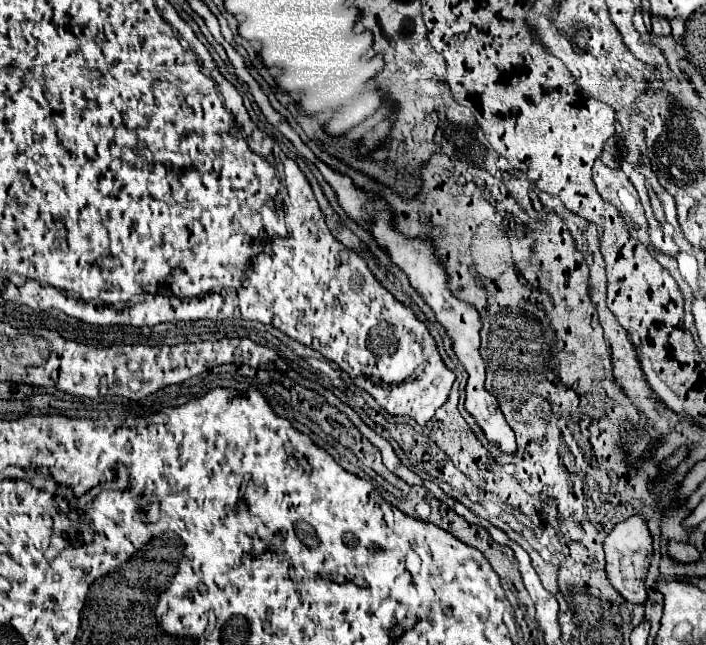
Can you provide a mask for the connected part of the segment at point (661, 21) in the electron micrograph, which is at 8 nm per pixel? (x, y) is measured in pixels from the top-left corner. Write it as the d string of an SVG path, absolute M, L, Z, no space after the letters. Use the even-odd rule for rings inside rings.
M653 16L651 18L651 26L653 26L653 36L663 36L663 34L671 34L671 26L669 20L663 16Z

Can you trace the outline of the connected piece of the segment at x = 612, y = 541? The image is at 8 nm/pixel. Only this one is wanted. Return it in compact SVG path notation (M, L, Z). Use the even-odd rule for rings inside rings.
M631 516L623 522L619 522L611 534L603 542L605 558L607 558L607 576L619 594L631 602L645 602L647 590L645 590L645 578L651 566L653 558L653 536L647 528L647 522L643 516Z

